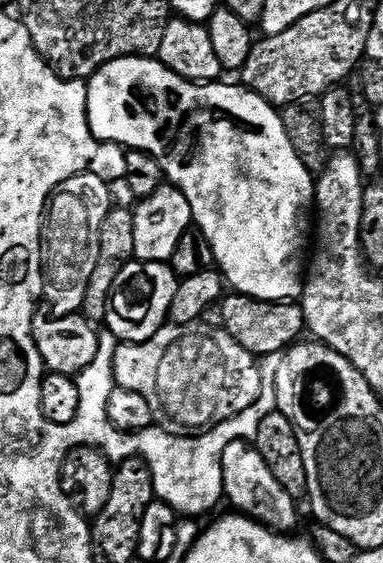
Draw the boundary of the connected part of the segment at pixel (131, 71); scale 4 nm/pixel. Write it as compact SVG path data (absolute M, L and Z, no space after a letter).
M125 56L119 60L113 60L105 64L98 73L90 77L86 85L86 113L92 134L97 140L107 144L121 144L127 150L146 152L162 168L163 177L174 187L179 188L188 198L188 206L192 206L194 224L197 231L204 234L208 246L212 246L212 254L217 271L224 277L225 283L230 284L235 293L251 296L257 300L277 300L279 302L294 302L302 295L304 283L304 256L302 251L307 251L308 240L302 237L302 227L306 224L306 215L311 215L314 203L314 189L316 187L315 173L310 173L307 161L292 146L292 138L288 138L288 130L282 121L281 111L275 105L260 94L251 92L245 86L237 83L211 82L208 84L196 84L192 80L180 78L172 70L162 65L162 61L148 56Z

